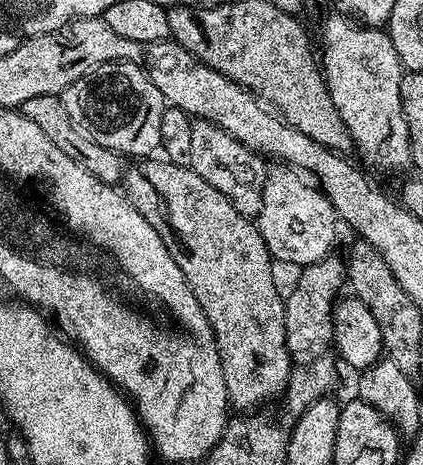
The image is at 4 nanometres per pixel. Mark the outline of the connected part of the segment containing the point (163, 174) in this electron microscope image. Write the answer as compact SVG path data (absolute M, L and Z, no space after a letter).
M157 159L138 160L136 163L130 164L133 165L130 169L128 166L124 170L123 186L125 185L125 189L123 188L123 193L124 196L129 198L129 202L133 204L135 211L139 211L139 215L143 215L143 219L147 219L147 223L151 223L151 227L155 227L155 231L171 251L171 259L175 259L179 271L183 271L183 279L187 279L195 299L199 299L199 307L203 307L203 315L207 315L207 323L217 340L217 350L223 367L223 379L227 383L230 406L234 410L253 409L256 405L265 405L268 401L275 400L276 397L278 400L284 394L285 388L289 386L291 372L291 358L287 340L287 318L285 315L286 302L283 297L277 294L277 285L273 282L273 268L275 268L275 265L270 258L267 247L263 243L263 239L259 235L256 224L250 218L244 217L239 211L235 211L233 204L224 195L219 191L215 191L215 187L211 187L211 183L207 183L207 179L203 179L188 165L173 165L168 159L153 160Z

